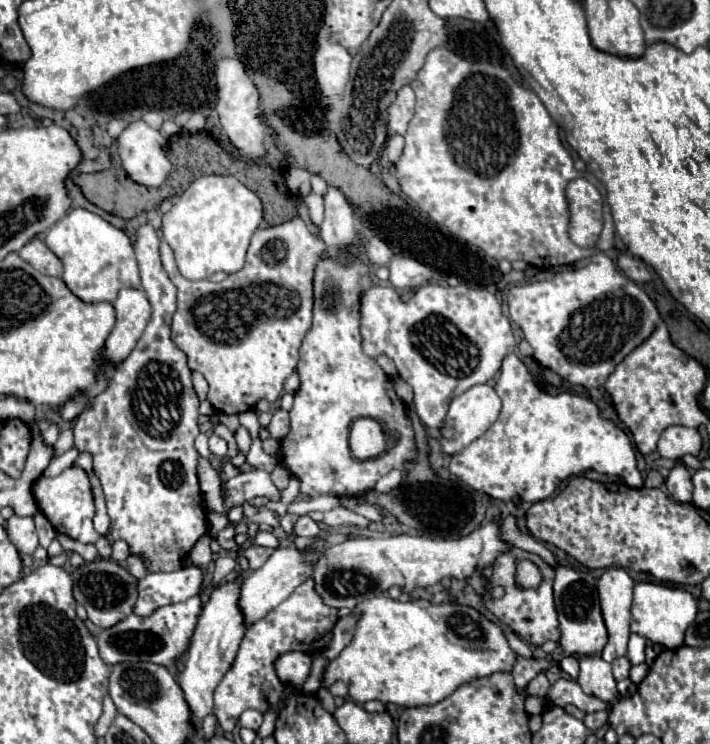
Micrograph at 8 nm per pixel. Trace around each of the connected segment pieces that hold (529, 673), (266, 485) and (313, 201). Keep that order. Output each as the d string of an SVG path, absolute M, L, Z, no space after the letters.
M518 657L518 663L516 663L514 669L512 669L512 677L514 677L516 691L518 691L518 693L524 693L526 685L528 685L540 671L546 671L555 665L556 663L552 660L524 659L524 657Z
M250 469L250 471L244 471L244 473L228 479L224 483L224 493L226 493L228 509L232 509L234 505L242 505L258 495L268 497L270 501L274 501L274 497L278 499L270 473L266 473L262 469Z
M310 197L310 221L318 227L324 219L324 203L322 203L322 197Z

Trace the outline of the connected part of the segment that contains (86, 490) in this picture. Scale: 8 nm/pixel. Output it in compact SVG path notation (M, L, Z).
M68 467L58 477L52 477L52 479L40 477L38 483L34 483L32 493L34 493L34 499L40 507L40 511L48 517L48 521L52 523L52 527L58 533L64 533L64 535L68 535L80 543L96 543L98 541L100 535L92 527L94 499L92 499L90 481L88 481L88 475L84 473L84 469Z

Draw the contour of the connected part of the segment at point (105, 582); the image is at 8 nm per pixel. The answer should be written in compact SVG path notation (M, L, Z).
M96 557L92 563L84 563L78 569L74 569L72 581L74 581L74 599L80 605L84 605L84 609L88 611L88 619L96 627L110 629L132 613L132 607L136 603L136 577L132 577L126 567L110 559Z

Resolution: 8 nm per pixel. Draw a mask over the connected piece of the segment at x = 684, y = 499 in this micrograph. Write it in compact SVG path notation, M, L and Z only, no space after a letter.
M676 463L676 467L670 471L670 475L666 479L666 489L670 491L672 501L676 501L680 505L690 505L692 503L690 471L682 463Z

